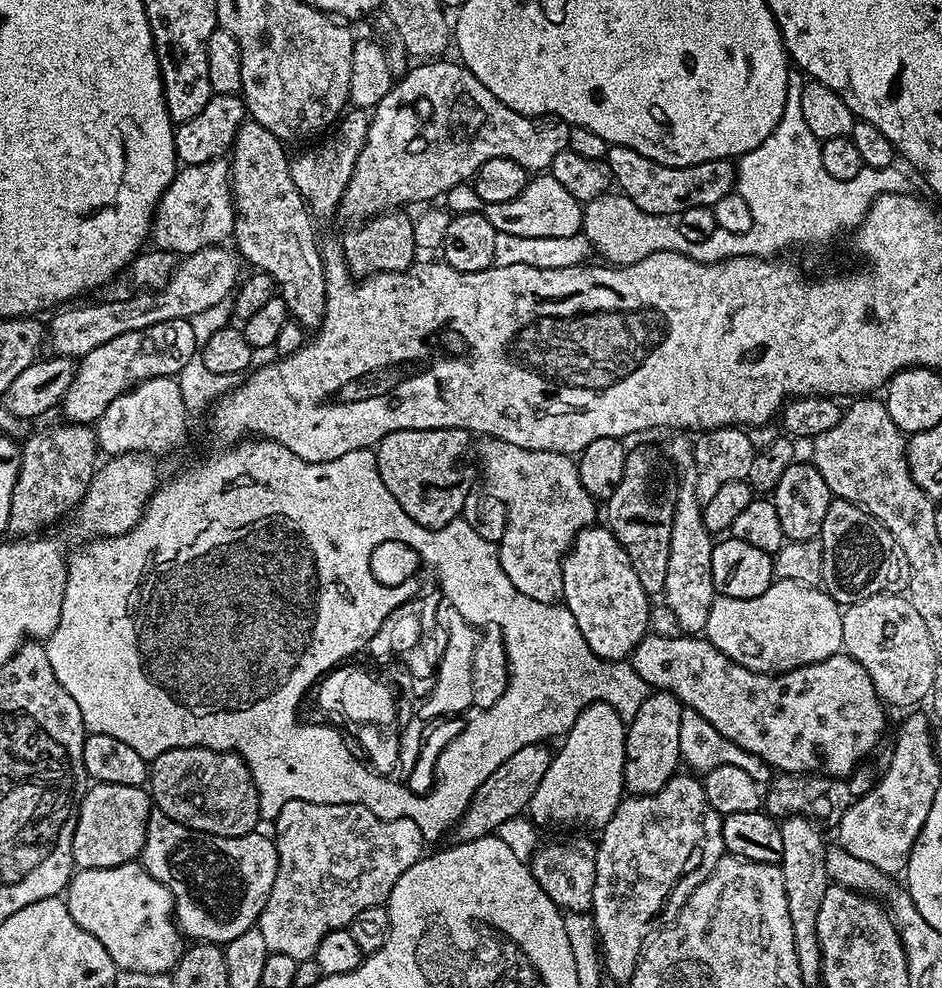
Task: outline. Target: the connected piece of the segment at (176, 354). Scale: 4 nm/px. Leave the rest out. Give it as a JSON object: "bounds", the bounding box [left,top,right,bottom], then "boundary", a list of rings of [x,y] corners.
{"bounds":[62,319,198,425],"boundary":[[[189,319],[158,322],[154,326],[146,326],[146,330],[130,330],[130,334],[118,334],[118,338],[110,338],[110,342],[90,350],[90,354],[79,357],[76,373],[70,382],[70,390],[66,390],[62,401],[62,409],[64,408],[65,414],[68,415],[65,417],[73,424],[95,425],[96,421],[102,418],[106,406],[114,402],[114,398],[118,398],[129,388],[135,388],[142,380],[163,376],[176,378],[186,366],[186,362],[197,359],[197,356],[198,345]]]}

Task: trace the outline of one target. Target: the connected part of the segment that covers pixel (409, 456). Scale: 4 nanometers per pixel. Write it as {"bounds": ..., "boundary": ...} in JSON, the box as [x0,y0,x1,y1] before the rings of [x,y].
{"bounds":[374,428,473,528],"boundary":[[[431,428],[430,430],[394,430],[386,434],[386,438],[374,445],[376,453],[376,469],[386,482],[386,490],[398,498],[398,506],[427,528],[445,528],[451,520],[457,519],[463,513],[464,503],[469,492],[473,491],[472,472],[464,465],[464,455],[469,455],[470,433],[461,428]]]}

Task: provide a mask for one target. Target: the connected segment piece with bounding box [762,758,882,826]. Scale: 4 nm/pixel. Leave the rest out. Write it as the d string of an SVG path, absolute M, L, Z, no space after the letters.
M869 758L865 760L863 764L859 764L859 766L856 767L856 771L854 773L854 781L856 780L856 790L852 789L851 783L853 781L851 779L841 778L839 776L821 776L819 774L780 774L780 775L777 775L775 779L773 779L771 783L767 785L766 791L763 793L763 796L762 796L763 811L767 812L768 815L773 818L787 818L790 816L806 816L816 822L821 822L820 820L825 820L826 823L832 824L832 826L839 825L840 819L842 818L842 814L846 814L846 810L850 810L850 806L852 805L852 803L854 803L854 801L856 801L857 796L866 795L866 793L868 793L868 791L871 790L871 788L873 788L873 786L875 786L875 784L878 783L878 781L880 780L880 777L882 775L882 768L881 768L881 765L879 766L876 765L874 761L875 759Z

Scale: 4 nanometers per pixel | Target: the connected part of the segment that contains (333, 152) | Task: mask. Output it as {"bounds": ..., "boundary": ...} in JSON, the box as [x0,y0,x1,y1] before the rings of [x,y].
{"bounds":[289,111,369,217],"boundary":[[[349,111],[335,125],[334,131],[331,133],[333,136],[329,140],[321,139],[316,142],[321,142],[321,144],[316,144],[313,148],[308,148],[305,152],[300,152],[297,156],[293,155],[289,159],[290,178],[294,178],[294,186],[298,186],[304,203],[308,205],[313,217],[335,217],[337,215],[342,194],[354,174],[354,162],[358,158],[358,154],[362,154],[362,146],[366,142],[368,133],[369,119],[367,111]]]}

